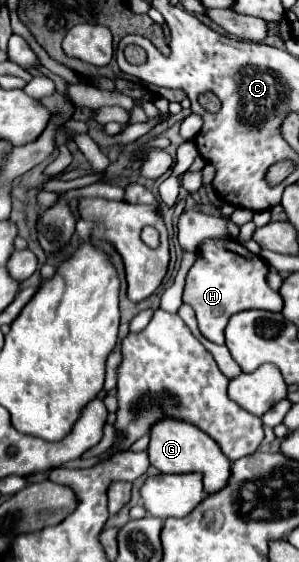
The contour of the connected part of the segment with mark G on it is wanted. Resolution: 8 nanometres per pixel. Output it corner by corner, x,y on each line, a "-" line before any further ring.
161,418
155,422
149,430
149,446
147,446
149,462
155,466
159,472
167,474
183,474
183,472
203,472
203,484
205,492
219,492
229,476
231,476
231,462
229,458
221,452
217,442
207,436
201,428
185,420
175,420
175,418

